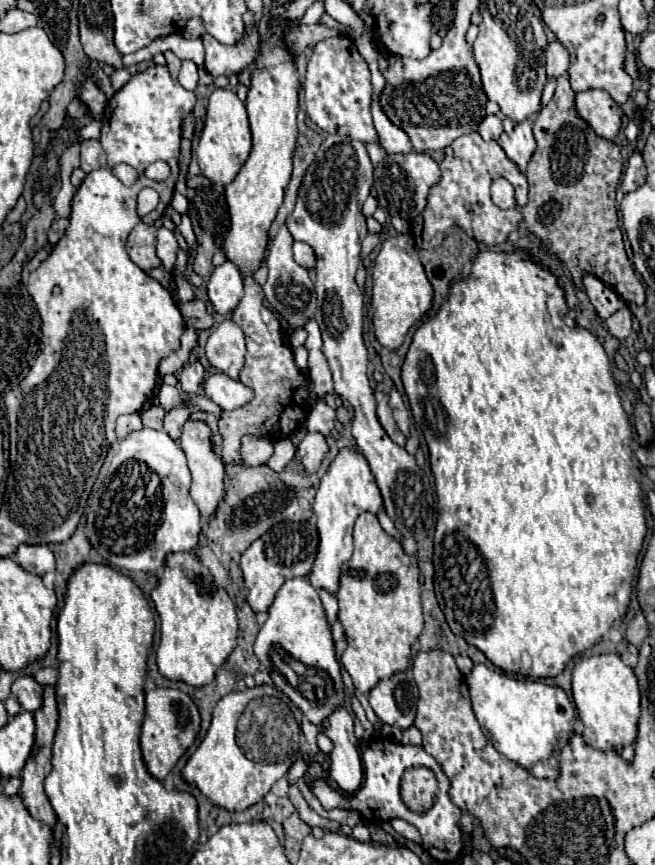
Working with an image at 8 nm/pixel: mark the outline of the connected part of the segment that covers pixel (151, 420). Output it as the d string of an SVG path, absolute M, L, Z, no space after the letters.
M150 404L140 412L140 416L142 416L144 426L160 430L162 428L162 418L164 418L164 408L158 406L158 404Z

